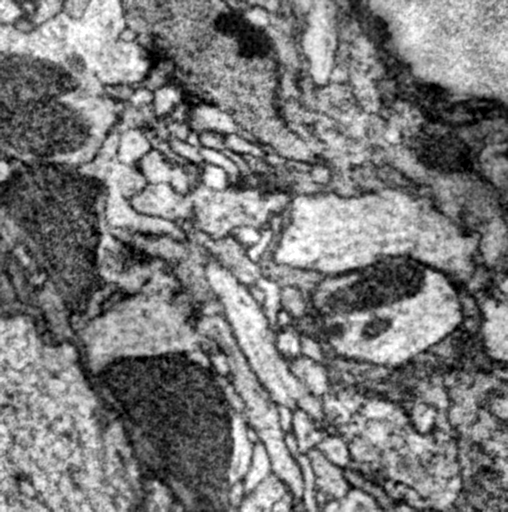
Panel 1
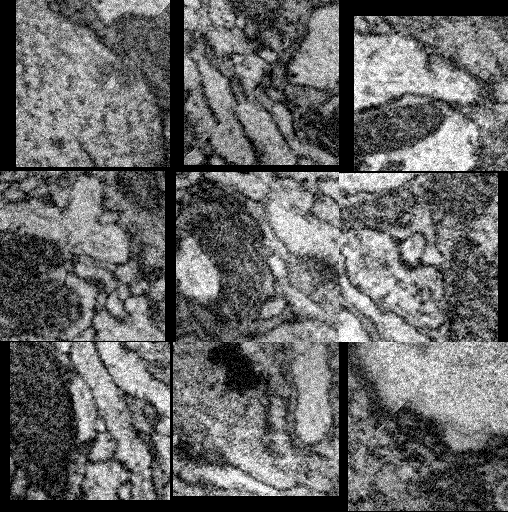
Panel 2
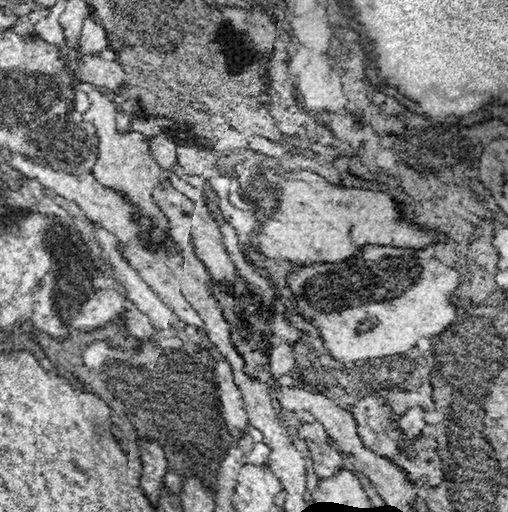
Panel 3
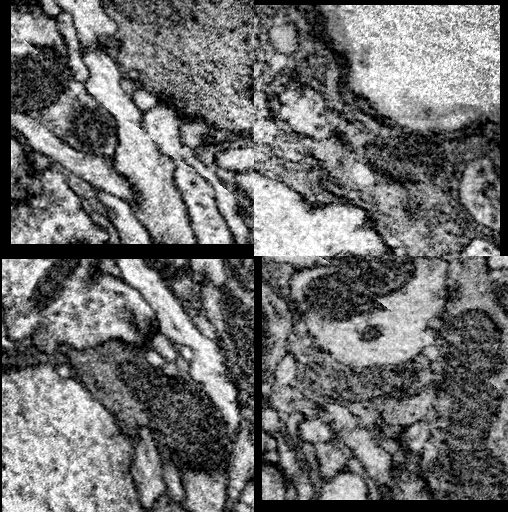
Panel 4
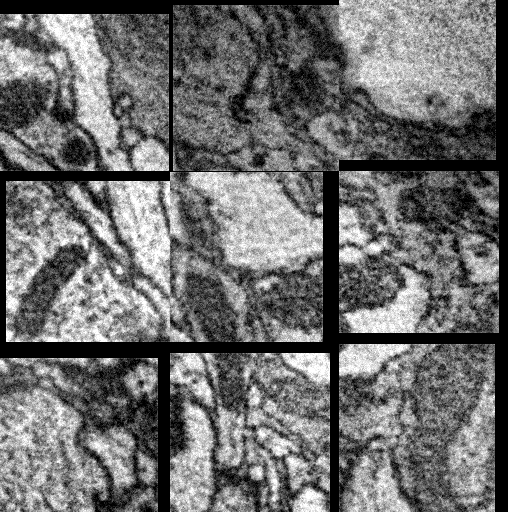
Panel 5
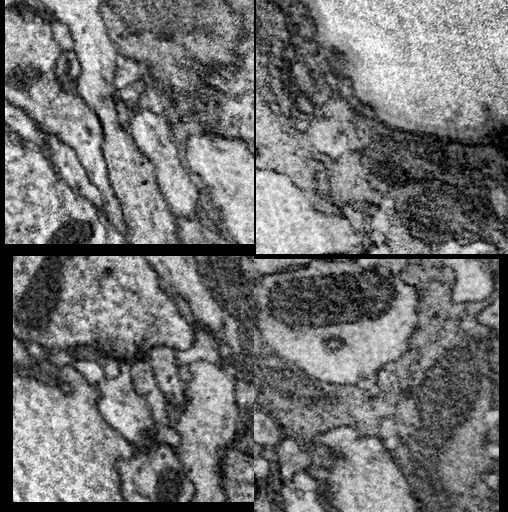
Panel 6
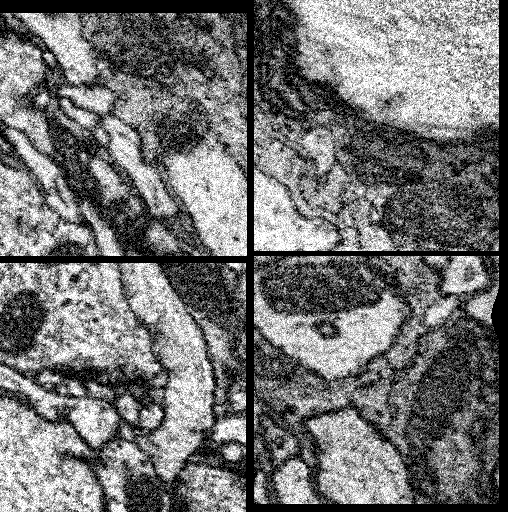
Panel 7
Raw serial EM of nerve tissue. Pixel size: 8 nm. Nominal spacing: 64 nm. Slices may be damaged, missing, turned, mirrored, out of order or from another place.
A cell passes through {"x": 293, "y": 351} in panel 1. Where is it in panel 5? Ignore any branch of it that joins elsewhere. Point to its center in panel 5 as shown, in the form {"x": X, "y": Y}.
{"x": 255, "y": 397}

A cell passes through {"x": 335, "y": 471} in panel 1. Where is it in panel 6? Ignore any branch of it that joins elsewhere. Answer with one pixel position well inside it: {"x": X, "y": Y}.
{"x": 292, "y": 459}

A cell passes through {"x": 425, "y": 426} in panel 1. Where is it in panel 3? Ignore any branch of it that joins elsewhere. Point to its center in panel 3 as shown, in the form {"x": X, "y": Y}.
{"x": 413, "y": 422}

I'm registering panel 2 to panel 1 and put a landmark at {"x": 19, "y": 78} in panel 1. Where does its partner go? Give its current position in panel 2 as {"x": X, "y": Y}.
{"x": 7, "y": 254}

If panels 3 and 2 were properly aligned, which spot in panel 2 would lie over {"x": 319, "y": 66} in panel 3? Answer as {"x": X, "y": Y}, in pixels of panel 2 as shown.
{"x": 312, "y": 410}

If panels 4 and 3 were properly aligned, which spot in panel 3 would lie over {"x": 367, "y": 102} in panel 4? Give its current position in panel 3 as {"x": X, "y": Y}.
{"x": 386, "y": 91}

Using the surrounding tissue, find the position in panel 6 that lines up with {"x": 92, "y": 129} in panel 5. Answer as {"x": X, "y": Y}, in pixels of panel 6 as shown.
{"x": 97, "y": 102}

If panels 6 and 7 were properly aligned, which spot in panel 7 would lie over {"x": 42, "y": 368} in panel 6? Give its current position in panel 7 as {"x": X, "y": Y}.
{"x": 21, "y": 384}

